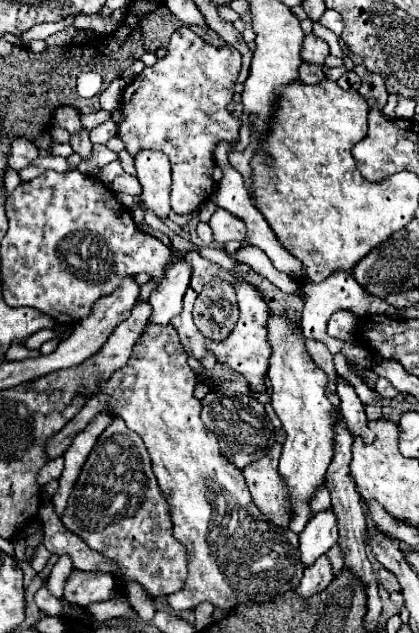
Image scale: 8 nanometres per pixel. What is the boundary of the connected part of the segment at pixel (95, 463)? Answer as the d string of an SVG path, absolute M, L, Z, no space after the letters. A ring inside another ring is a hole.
M120 418L100 434L98 442L94 444L90 456L86 458L74 490L68 498L68 506L60 516L64 528L76 536L80 536L92 550L100 552L106 560L114 560L120 568L118 582L134 580L138 582L150 598L168 596L184 586L186 580L186 552L180 542L172 536L172 522L170 522L170 508L166 498L160 492L156 476L152 472L152 462L146 452L144 442L136 432L132 432Z

